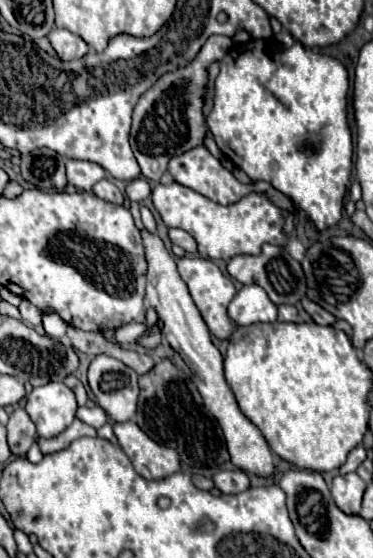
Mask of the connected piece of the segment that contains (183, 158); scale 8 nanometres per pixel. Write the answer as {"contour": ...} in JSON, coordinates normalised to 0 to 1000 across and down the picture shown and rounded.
{"contour":[[[539,260],[539,263],[523,263],[523,267],[512,267],[512,271],[491,274],[491,278],[464,281],[464,285],[453,289],[453,310],[464,314],[464,321],[469,321],[475,328],[485,328],[485,332],[496,332],[496,335],[507,335],[507,339],[517,339],[517,342],[550,349],[555,357],[592,364],[592,367],[630,364],[630,360],[641,360],[651,349],[662,349],[662,346],[673,346],[673,342],[710,342],[710,339],[727,335],[727,332],[710,328],[710,324],[689,324],[684,332],[651,332],[651,328],[641,328],[641,324],[625,317],[625,310],[614,310],[614,306],[587,292],[587,285],[576,285],[576,281],[555,271],[555,263],[544,263],[544,260]]]}

